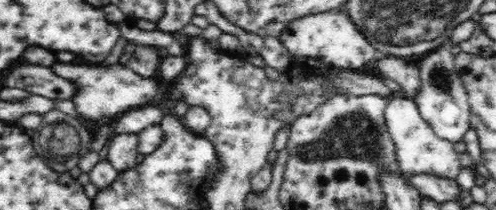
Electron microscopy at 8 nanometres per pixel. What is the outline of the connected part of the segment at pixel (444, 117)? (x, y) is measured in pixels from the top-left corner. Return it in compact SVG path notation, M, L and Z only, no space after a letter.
M438 50L426 57L418 64L422 88L413 100L418 106L423 119L434 129L434 132L450 142L460 142L471 126L471 110L469 98L454 66L455 56L450 50Z

